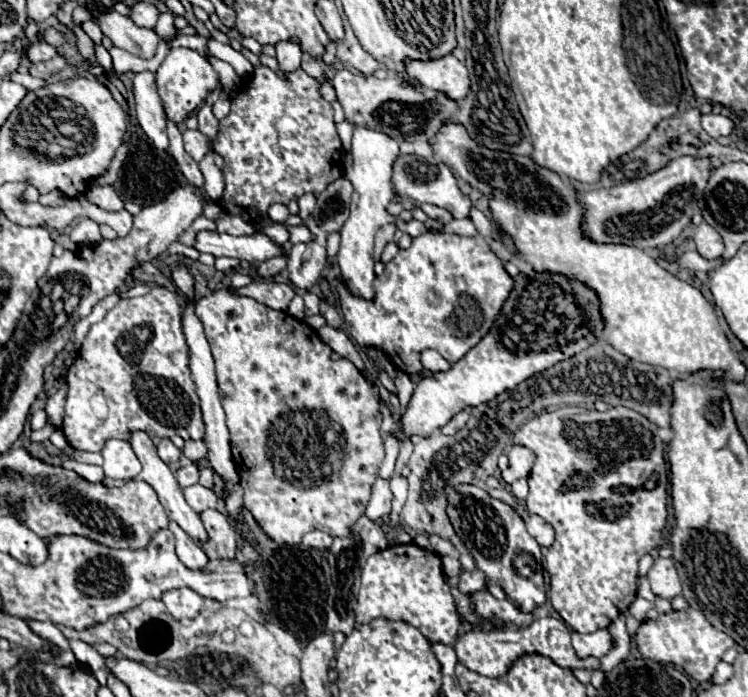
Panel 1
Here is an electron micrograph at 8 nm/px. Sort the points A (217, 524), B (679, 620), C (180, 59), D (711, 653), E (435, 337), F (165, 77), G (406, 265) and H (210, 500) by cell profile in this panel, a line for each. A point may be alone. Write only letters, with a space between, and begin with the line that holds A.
A
B D
C F
E G
H

